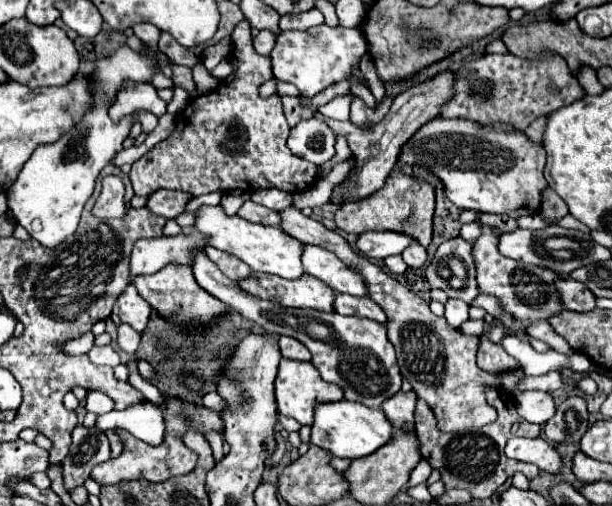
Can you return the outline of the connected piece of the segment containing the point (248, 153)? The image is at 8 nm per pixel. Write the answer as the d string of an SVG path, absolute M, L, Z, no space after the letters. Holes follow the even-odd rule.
M242 21L242 23L238 23L238 27L232 33L232 39L234 39L232 63L236 65L236 71L224 83L220 83L220 87L214 89L212 93L192 99L188 103L188 107L176 115L172 135L168 139L164 139L162 143L158 143L150 153L146 153L140 161L136 161L132 165L130 179L132 179L136 195L152 195L158 189L186 191L186 193L192 193L194 197L212 193L218 189L222 189L222 191L242 189L242 191L252 193L256 189L264 187L264 183L268 187L276 187L276 189L282 189L288 193L300 193L316 181L320 167L302 157L292 155L290 149L286 147L286 137L288 137L290 127L282 113L280 97L268 97L268 99L260 97L260 91L258 91L260 85L268 79L272 79L270 57L262 57L262 55L254 53L250 31L252 31L250 23ZM222 147L228 147L230 151L224 153Z

